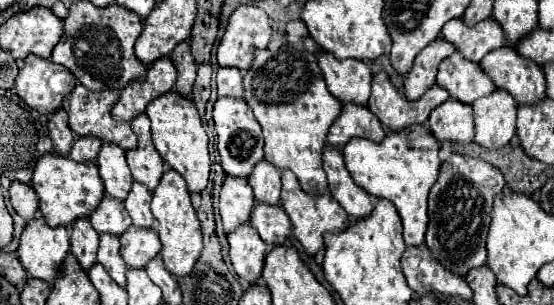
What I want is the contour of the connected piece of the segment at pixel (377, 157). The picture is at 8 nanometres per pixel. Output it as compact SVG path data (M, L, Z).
M426 124L408 126L404 130L388 130L384 140L380 140L380 144L372 144L372 140L350 140L342 148L346 168L350 170L356 184L362 186L372 196L388 198L398 208L398 214L400 214L402 224L404 224L404 242L406 242L406 246L418 246L418 244L424 242L426 224L428 224L428 192L434 186L434 182L438 180L438 172L440 172L440 164L442 164L440 158L438 158L438 150L440 150L440 144L428 132Z

